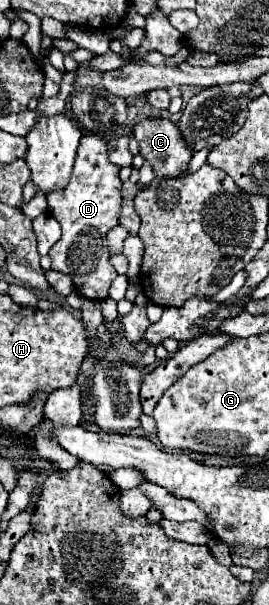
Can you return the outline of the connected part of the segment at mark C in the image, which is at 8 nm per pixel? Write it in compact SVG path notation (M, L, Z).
M148 118L148 120L134 124L132 134L140 144L142 158L152 164L152 168L158 176L172 176L174 178L174 176L180 176L186 172L190 158L194 156L194 150L192 148L188 150L186 142L182 138L182 132L178 130L178 126L174 122L164 120L164 118Z

